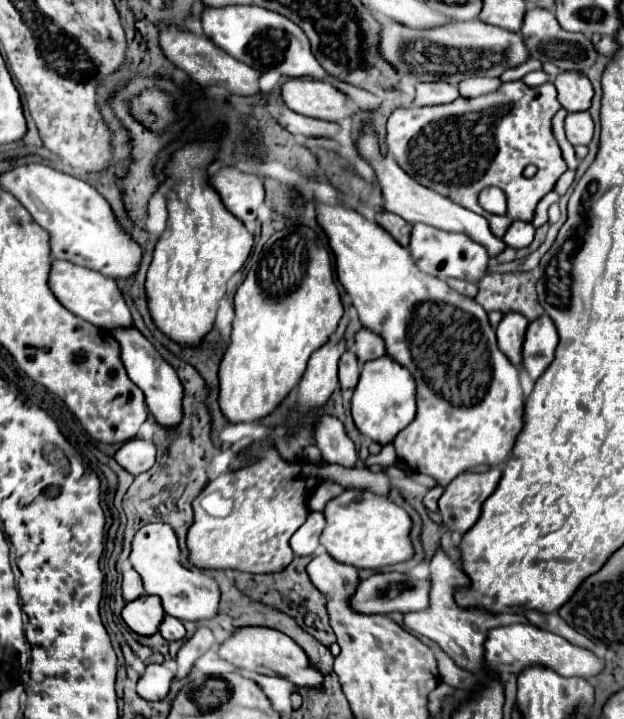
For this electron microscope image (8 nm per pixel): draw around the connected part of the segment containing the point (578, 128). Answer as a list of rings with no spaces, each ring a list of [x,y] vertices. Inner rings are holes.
[[[581,112],[581,114],[569,114],[565,120],[565,132],[567,138],[573,146],[577,144],[589,144],[593,140],[593,132],[595,132],[595,124],[589,112]]]

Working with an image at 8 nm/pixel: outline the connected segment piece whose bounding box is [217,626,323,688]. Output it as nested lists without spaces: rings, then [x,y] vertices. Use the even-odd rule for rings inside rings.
[[[245,626],[235,630],[225,642],[217,646],[217,656],[233,664],[235,668],[245,668],[267,676],[281,676],[291,680],[295,686],[317,688],[321,686],[323,680],[323,676],[309,664],[305,652],[287,634],[279,630],[271,630],[267,626]]]

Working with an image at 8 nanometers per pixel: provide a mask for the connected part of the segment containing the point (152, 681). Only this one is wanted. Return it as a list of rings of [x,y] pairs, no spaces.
[[[149,664],[145,672],[139,676],[135,690],[145,700],[161,700],[167,696],[171,680],[173,672],[169,672],[161,664]]]

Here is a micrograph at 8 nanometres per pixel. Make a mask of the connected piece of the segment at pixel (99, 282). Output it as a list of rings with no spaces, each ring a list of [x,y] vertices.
[[[53,260],[53,268],[51,268],[51,290],[53,294],[59,298],[59,302],[63,302],[63,306],[77,314],[79,318],[103,328],[103,330],[115,330],[115,328],[135,328],[129,306],[117,286],[117,282],[113,278],[107,278],[99,272],[93,272],[89,268],[65,262],[65,260]]]

